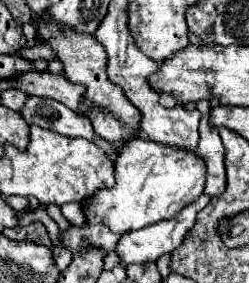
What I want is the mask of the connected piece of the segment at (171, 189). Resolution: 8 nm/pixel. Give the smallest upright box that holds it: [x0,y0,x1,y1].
[60,138,204,252]

